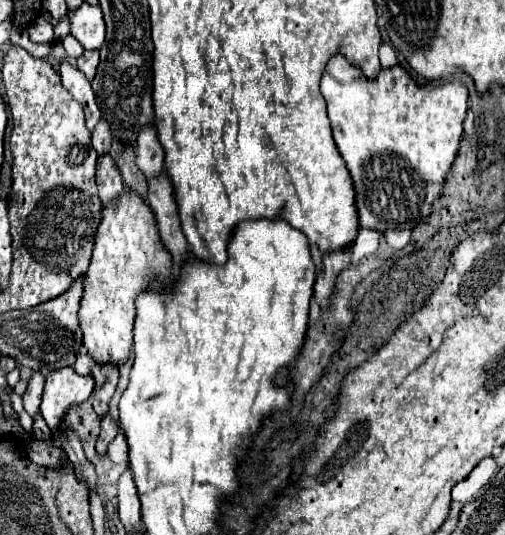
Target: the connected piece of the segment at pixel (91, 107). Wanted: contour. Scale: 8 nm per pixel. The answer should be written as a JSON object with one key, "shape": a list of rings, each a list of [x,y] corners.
{"shape":[[[61,60],[61,68],[59,68],[59,74],[61,74],[61,80],[63,80],[63,86],[73,94],[73,98],[83,106],[85,110],[85,120],[87,120],[87,128],[93,130],[95,124],[99,122],[101,118],[101,112],[99,112],[99,106],[97,106],[97,100],[95,100],[95,92],[91,88],[91,82],[85,78],[85,74],[71,66],[67,60]]]}

